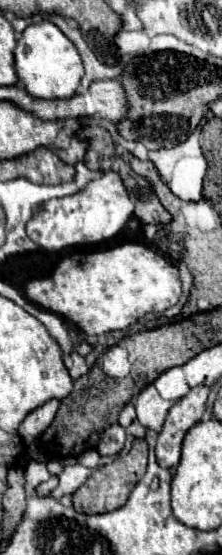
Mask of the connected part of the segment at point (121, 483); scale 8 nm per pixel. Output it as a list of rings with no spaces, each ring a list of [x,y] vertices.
[[[136,439],[126,457],[120,457],[110,465],[98,467],[90,475],[90,479],[74,493],[74,509],[80,511],[80,513],[86,513],[86,515],[96,515],[96,513],[108,513],[108,511],[114,511],[114,509],[122,507],[126,503],[130,491],[142,479],[142,475],[146,471],[146,457],[148,455],[146,455],[144,447],[146,447],[146,443],[142,439]]]

